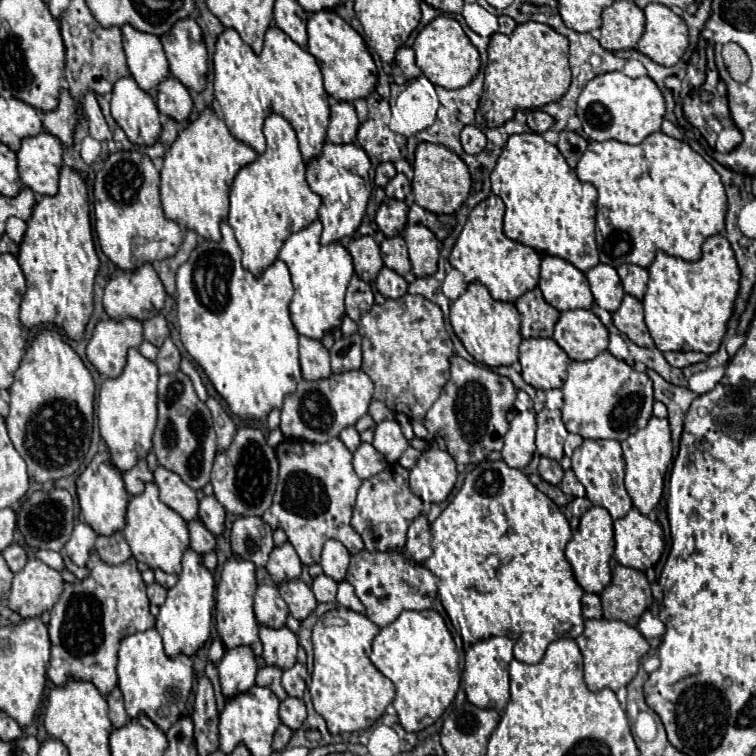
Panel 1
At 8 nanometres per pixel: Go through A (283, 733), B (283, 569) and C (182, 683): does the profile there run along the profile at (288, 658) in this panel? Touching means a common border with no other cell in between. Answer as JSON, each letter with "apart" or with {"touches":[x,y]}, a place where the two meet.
{"A":"apart","B":"apart","C":"apart"}

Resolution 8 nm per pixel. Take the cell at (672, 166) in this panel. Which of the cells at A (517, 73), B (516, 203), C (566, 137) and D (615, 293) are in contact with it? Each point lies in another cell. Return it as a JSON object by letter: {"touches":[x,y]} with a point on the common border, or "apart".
{"A":"apart","B":{"touches":[596,210]},"C":{"touches":[581,155]},"D":{"touches":[608,264]}}

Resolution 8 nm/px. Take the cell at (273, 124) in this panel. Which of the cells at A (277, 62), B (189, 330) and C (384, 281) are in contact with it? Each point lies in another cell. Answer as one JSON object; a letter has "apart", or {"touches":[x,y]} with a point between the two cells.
{"A":{"touches":[291,127]},"B":{"touches":[242,254]},"C":"apart"}

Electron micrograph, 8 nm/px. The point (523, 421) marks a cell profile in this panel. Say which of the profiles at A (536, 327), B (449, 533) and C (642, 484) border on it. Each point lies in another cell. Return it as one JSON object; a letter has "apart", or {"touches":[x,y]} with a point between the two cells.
{"A":"apart","B":{"touches":[509,465]},"C":"apart"}

